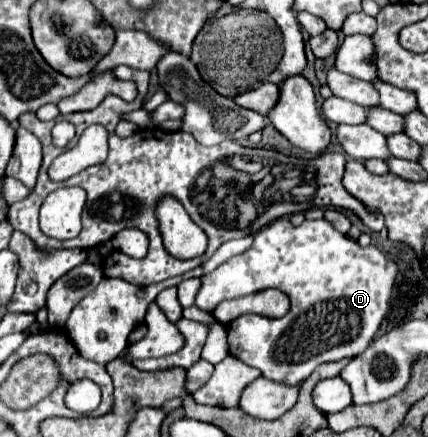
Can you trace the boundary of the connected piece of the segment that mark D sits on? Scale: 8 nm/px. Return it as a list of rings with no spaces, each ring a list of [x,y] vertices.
[[[278,218],[278,220],[274,220],[272,224],[264,226],[264,228],[254,236],[254,242],[252,242],[252,246],[250,246],[246,252],[242,252],[242,254],[238,254],[238,256],[232,256],[230,260],[226,260],[224,264],[220,264],[214,272],[210,272],[208,276],[202,278],[202,288],[200,288],[196,306],[198,306],[200,310],[204,310],[204,312],[211,313],[222,300],[226,300],[226,298],[238,298],[236,294],[230,296],[230,292],[244,292],[244,294],[240,294],[240,296],[246,296],[246,294],[254,294],[256,290],[278,288],[278,290],[282,290],[284,294],[288,294],[288,298],[290,298],[290,312],[288,312],[286,316],[282,316],[282,318],[266,318],[266,316],[258,316],[258,314],[244,314],[244,316],[238,316],[236,320],[232,320],[232,322],[228,324],[228,346],[230,346],[230,354],[232,354],[232,356],[236,356],[238,360],[242,360],[242,362],[248,364],[248,366],[260,368],[266,378],[280,380],[280,382],[284,382],[284,384],[300,384],[302,380],[306,380],[306,378],[314,372],[316,366],[324,364],[324,362],[336,362],[336,360],[340,360],[340,358],[354,358],[354,356],[362,354],[362,352],[368,348],[368,344],[372,342],[374,334],[378,332],[378,328],[380,328],[380,324],[382,324],[382,320],[384,320],[384,316],[386,316],[386,312],[388,312],[388,302],[390,302],[390,294],[392,294],[396,276],[398,276],[398,264],[396,264],[394,260],[388,260],[380,248],[376,248],[376,246],[372,246],[372,244],[362,248],[354,238],[350,238],[350,236],[338,232],[338,230],[336,230],[328,220],[324,220],[324,218],[322,218],[322,220],[304,220],[300,226],[292,226],[288,218]]]

